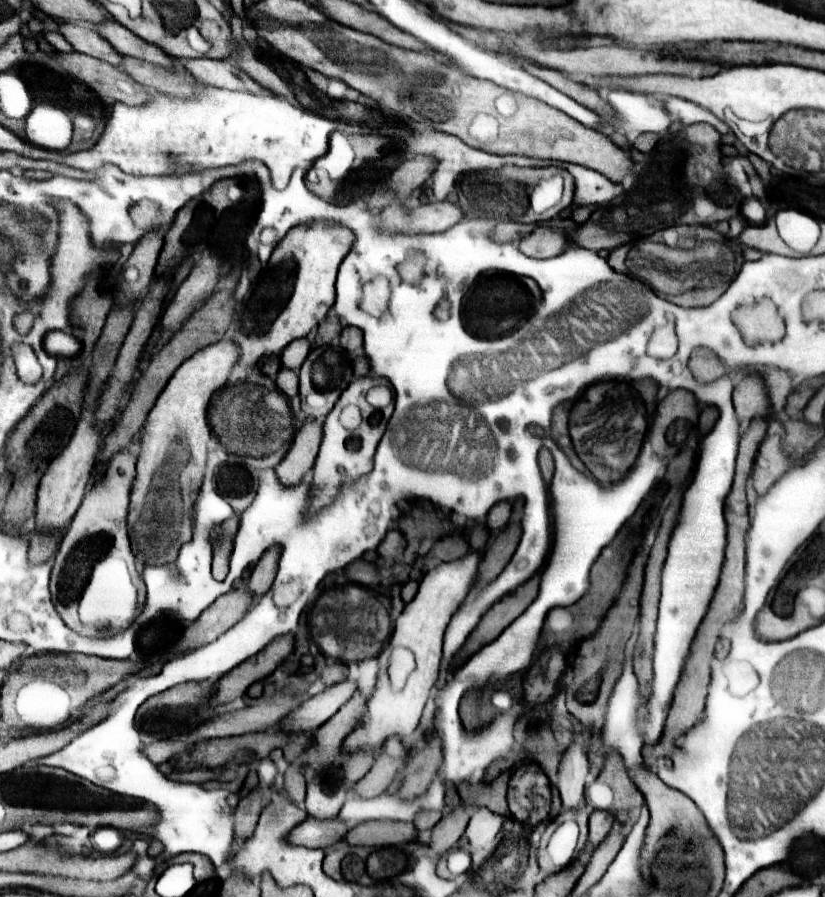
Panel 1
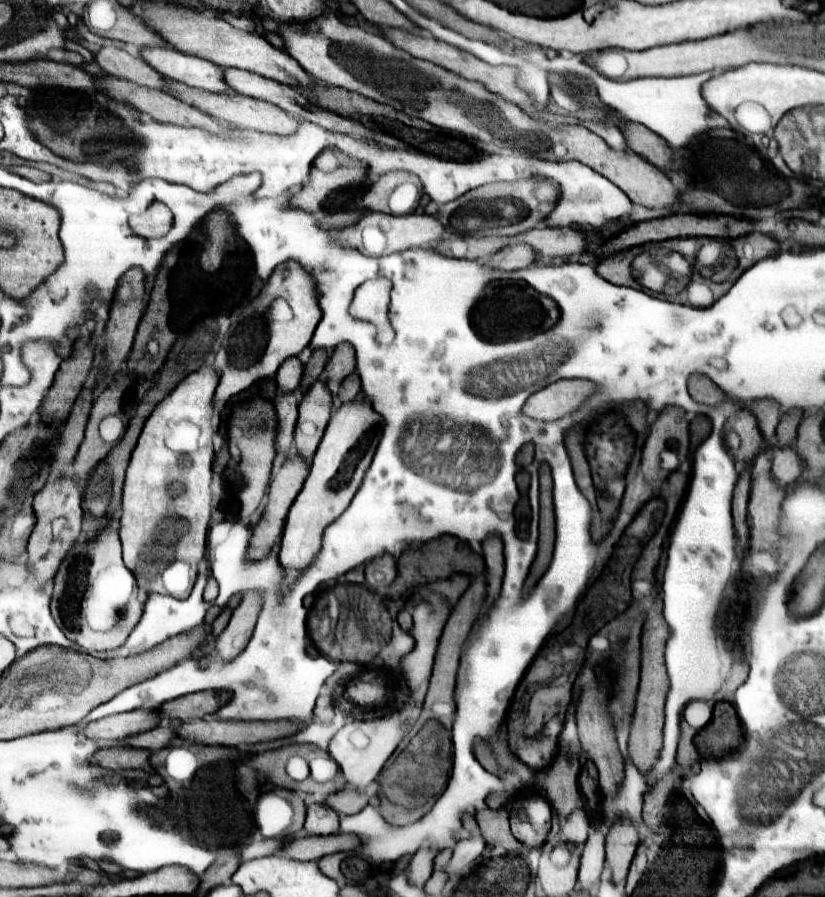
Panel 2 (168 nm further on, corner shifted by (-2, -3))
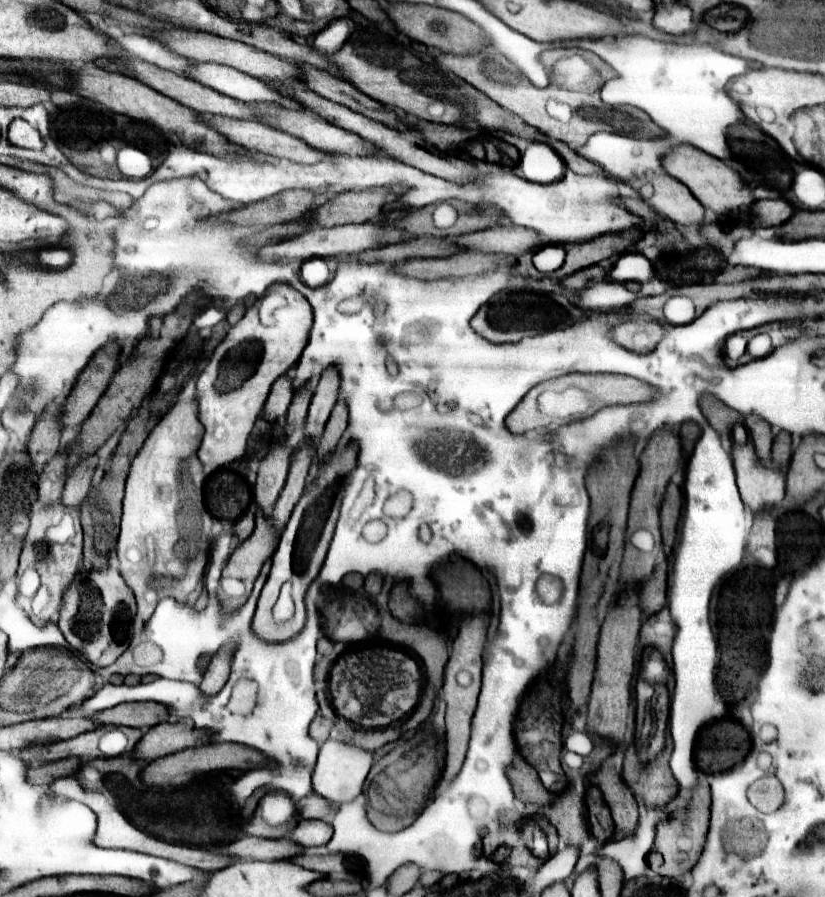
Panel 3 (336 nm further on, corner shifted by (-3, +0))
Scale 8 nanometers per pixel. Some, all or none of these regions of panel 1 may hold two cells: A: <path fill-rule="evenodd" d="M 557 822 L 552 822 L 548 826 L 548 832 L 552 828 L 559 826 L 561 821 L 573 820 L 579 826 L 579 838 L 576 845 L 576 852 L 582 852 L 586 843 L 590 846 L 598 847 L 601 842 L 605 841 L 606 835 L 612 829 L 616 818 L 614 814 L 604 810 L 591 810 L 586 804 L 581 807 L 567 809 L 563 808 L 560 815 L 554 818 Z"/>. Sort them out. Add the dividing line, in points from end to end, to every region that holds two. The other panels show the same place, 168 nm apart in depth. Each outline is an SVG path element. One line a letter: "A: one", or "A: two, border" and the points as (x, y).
A: two, border (591, 810), (588, 816), (587, 841)

